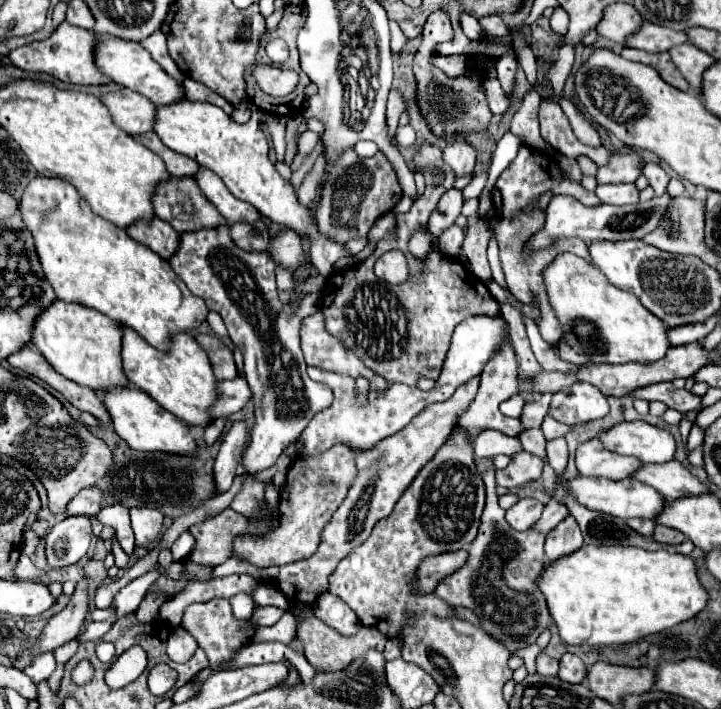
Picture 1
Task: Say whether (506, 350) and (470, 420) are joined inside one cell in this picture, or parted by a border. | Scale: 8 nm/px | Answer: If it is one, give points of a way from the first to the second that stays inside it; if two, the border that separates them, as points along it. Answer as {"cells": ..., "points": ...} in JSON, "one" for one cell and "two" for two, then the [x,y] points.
{"cells":"one","points":[[491,402]]}

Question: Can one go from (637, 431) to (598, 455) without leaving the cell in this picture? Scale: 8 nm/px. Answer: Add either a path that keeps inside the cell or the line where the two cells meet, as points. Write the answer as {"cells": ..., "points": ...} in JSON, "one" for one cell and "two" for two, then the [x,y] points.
{"cells":"two","points":[[599,439],[600,442],[603,442],[603,445],[608,450],[611,450],[612,452],[617,452],[618,454],[639,458],[642,462],[645,463]]}

